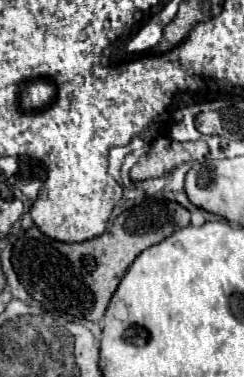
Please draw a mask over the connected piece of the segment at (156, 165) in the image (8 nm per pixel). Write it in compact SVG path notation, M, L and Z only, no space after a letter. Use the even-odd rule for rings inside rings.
M159 136L151 144L151 150L131 168L131 182L143 182L149 178L167 176L173 168L189 162L201 160L209 154L209 148L203 140L195 142L175 142L168 136Z

